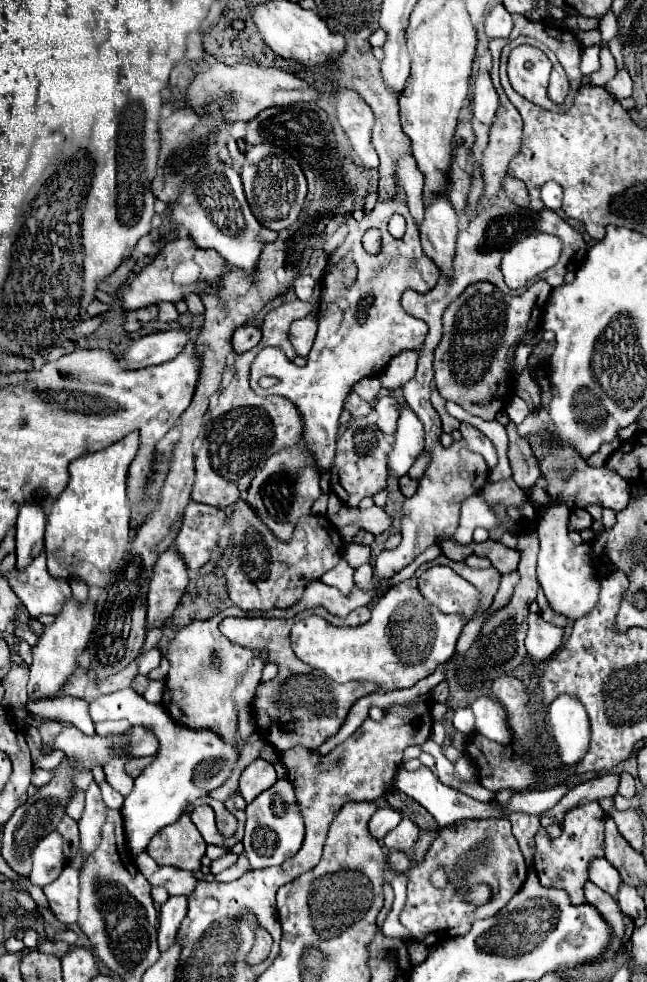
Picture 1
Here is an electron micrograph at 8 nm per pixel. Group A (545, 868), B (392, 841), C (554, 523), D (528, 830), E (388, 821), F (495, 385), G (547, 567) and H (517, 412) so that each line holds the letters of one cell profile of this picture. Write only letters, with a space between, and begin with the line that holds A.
A
B
C G
D
E
F
H

